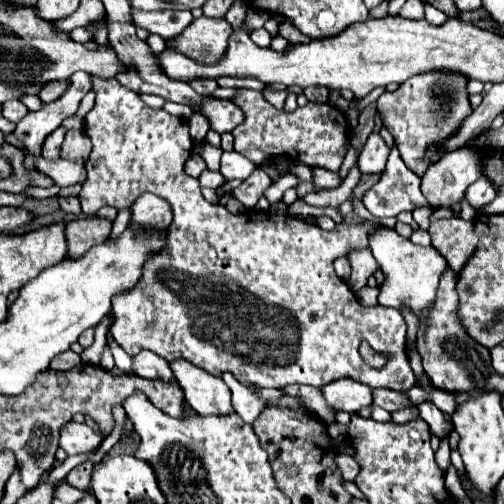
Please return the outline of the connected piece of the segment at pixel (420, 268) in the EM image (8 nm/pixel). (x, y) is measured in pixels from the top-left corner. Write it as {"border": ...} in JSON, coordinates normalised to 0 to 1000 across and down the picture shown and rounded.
{"border":[[[744,448],[732,460],[732,492],[752,524],[752,536],[764,548],[760,563],[752,567],[752,603],[776,607],[788,615],[812,611],[831,635],[839,631],[839,639],[847,643],[847,631],[839,627],[839,619],[851,615],[863,599],[871,548],[887,532],[883,512],[863,492],[827,488],[768,448]]]}

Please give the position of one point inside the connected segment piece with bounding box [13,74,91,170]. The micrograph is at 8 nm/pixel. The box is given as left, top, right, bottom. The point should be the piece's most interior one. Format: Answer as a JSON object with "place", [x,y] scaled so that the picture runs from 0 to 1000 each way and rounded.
{"place":[71,250]}

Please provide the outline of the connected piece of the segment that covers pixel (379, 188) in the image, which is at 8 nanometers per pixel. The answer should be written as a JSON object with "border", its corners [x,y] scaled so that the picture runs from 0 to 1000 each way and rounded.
{"border":[[[782,286],[754,357],[720,385],[716,397],[744,433],[788,429],[800,417],[847,405],[831,377],[831,361],[835,357],[823,353],[823,345],[796,317]]]}

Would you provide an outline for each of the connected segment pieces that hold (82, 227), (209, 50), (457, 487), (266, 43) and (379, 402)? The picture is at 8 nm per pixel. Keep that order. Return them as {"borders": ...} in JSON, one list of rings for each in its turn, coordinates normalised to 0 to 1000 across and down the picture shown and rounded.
{"borders":[[[[157,433],[133,440],[129,472],[133,472],[133,512],[161,512],[173,496],[192,488],[196,480],[216,472],[220,437],[208,433]]],[[[399,32],[363,67],[335,79],[331,91],[343,91],[383,119],[419,127],[444,109],[458,67],[458,48],[446,36]]],[[[893,921],[889,935],[883,940],[883,964],[889,976],[907,992],[927,986],[911,952],[907,931]]],[[[516,56],[512,60],[502,62],[496,67],[496,75],[506,87],[516,93],[534,93],[540,81],[540,71],[526,56]]],[[[740,774],[740,782],[744,782],[740,802],[764,810],[768,817],[784,817],[800,806],[812,806],[812,794],[808,794],[804,782],[792,782],[792,778],[780,778],[780,774]]]]}

